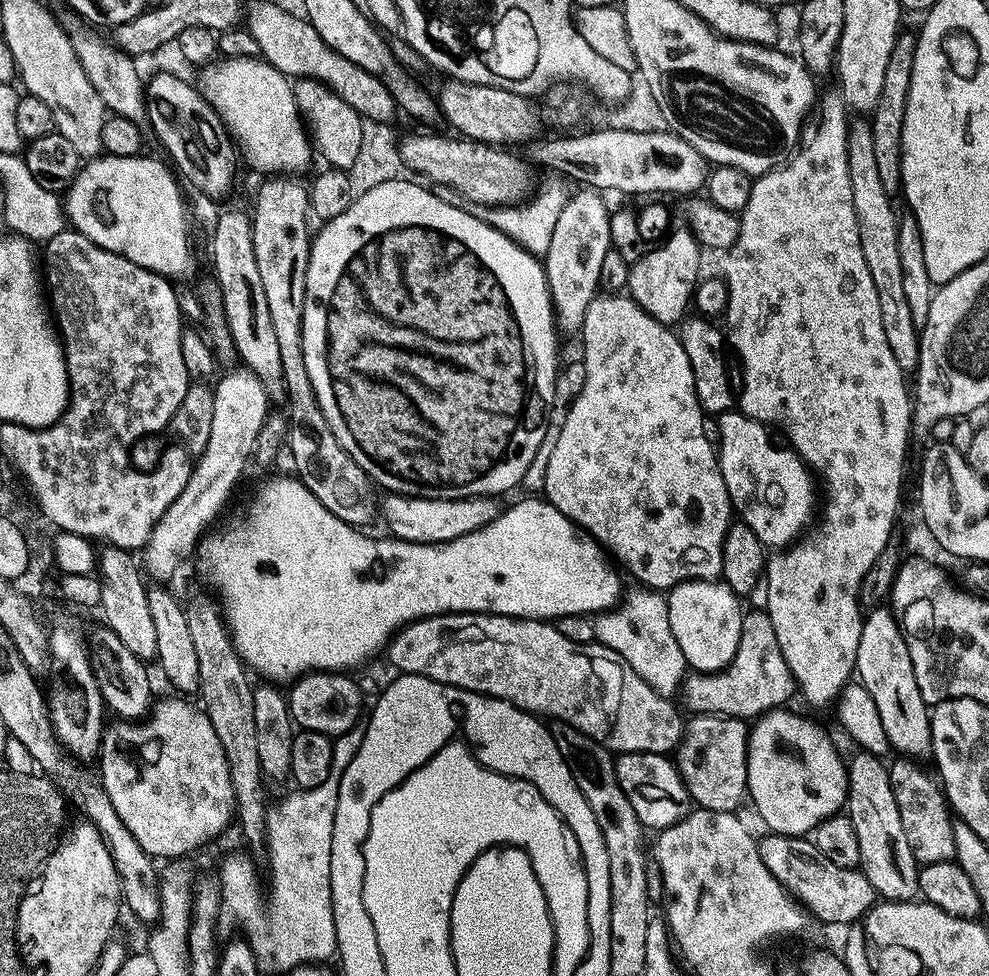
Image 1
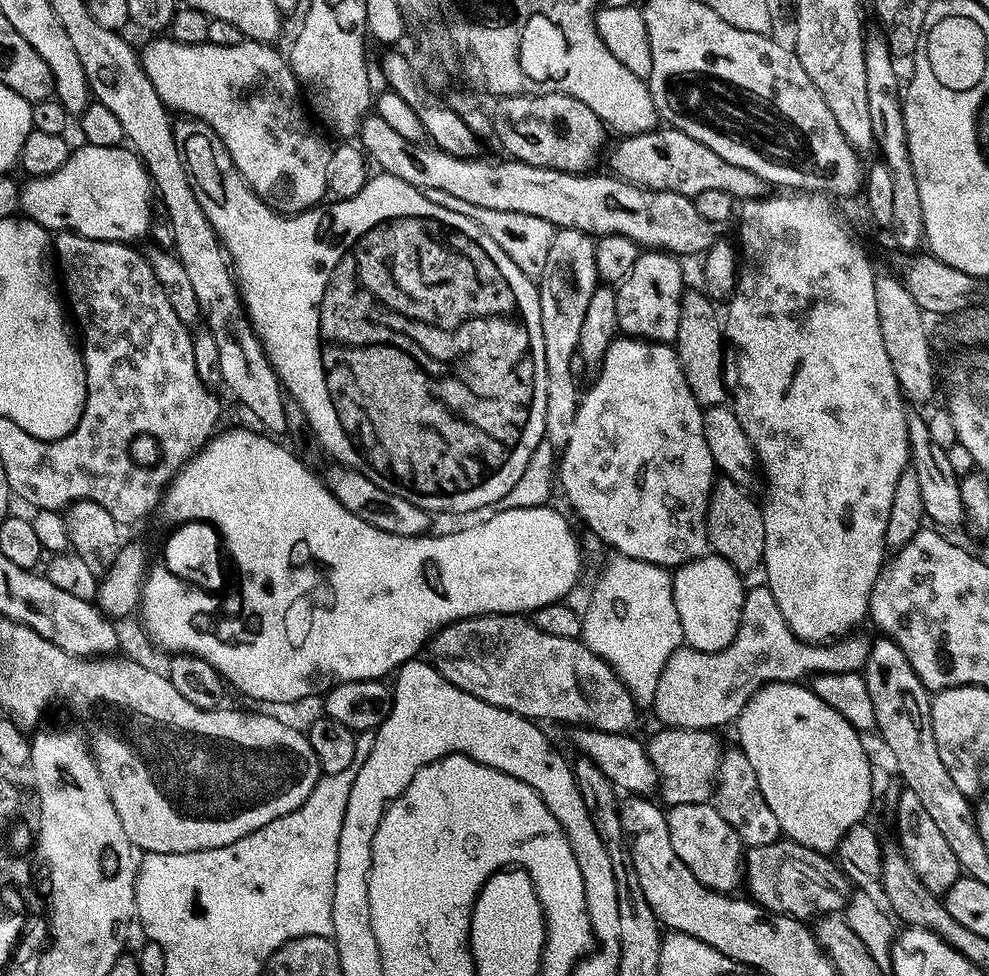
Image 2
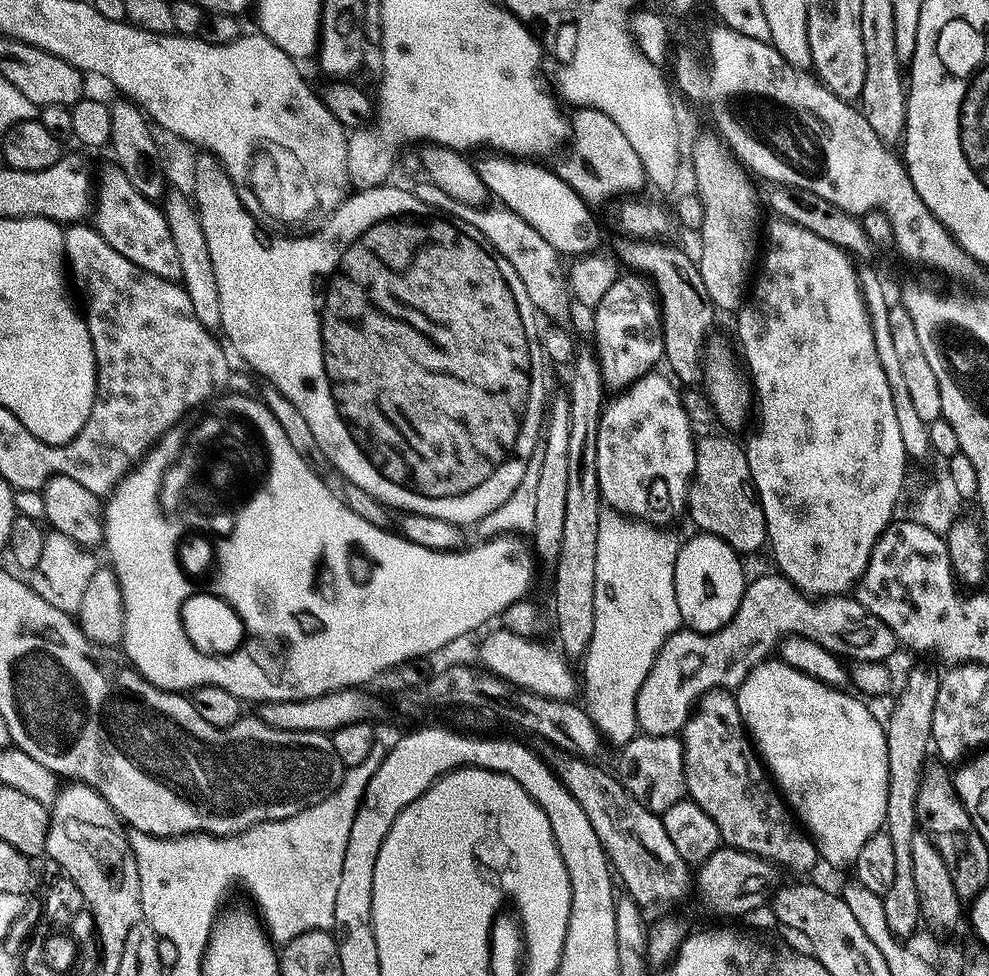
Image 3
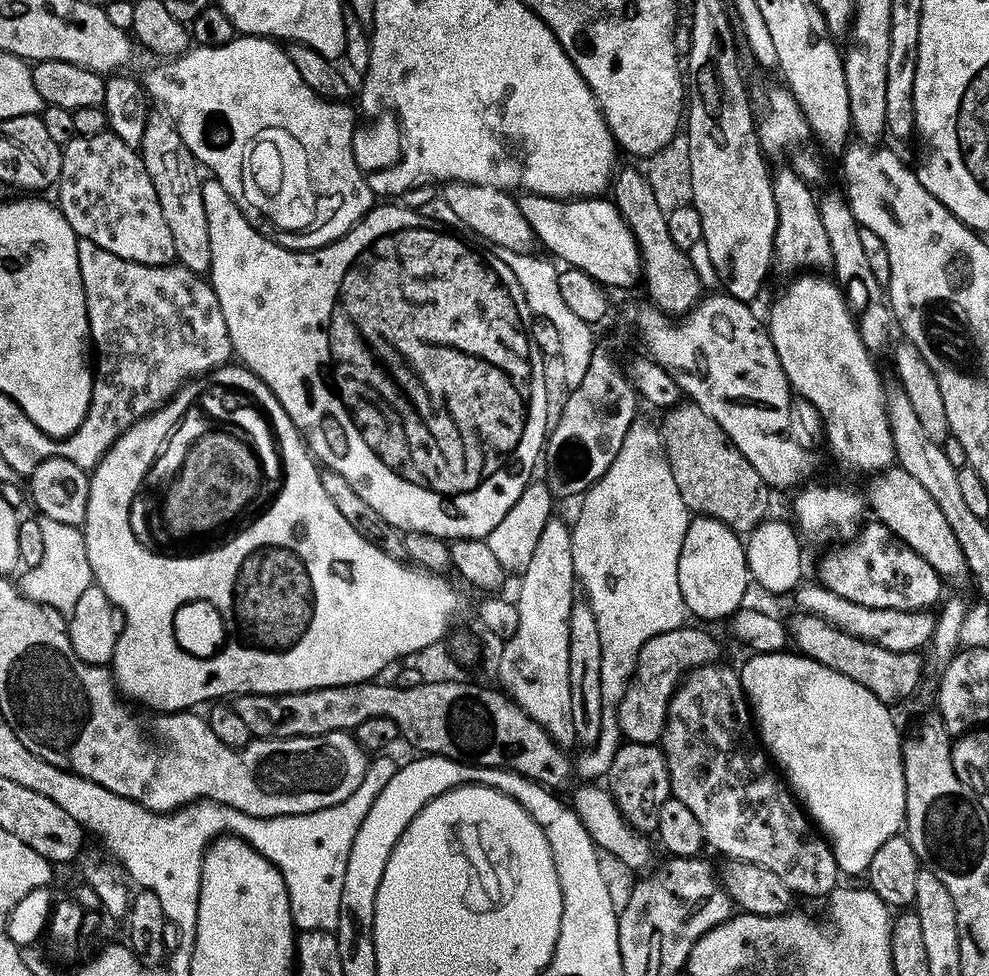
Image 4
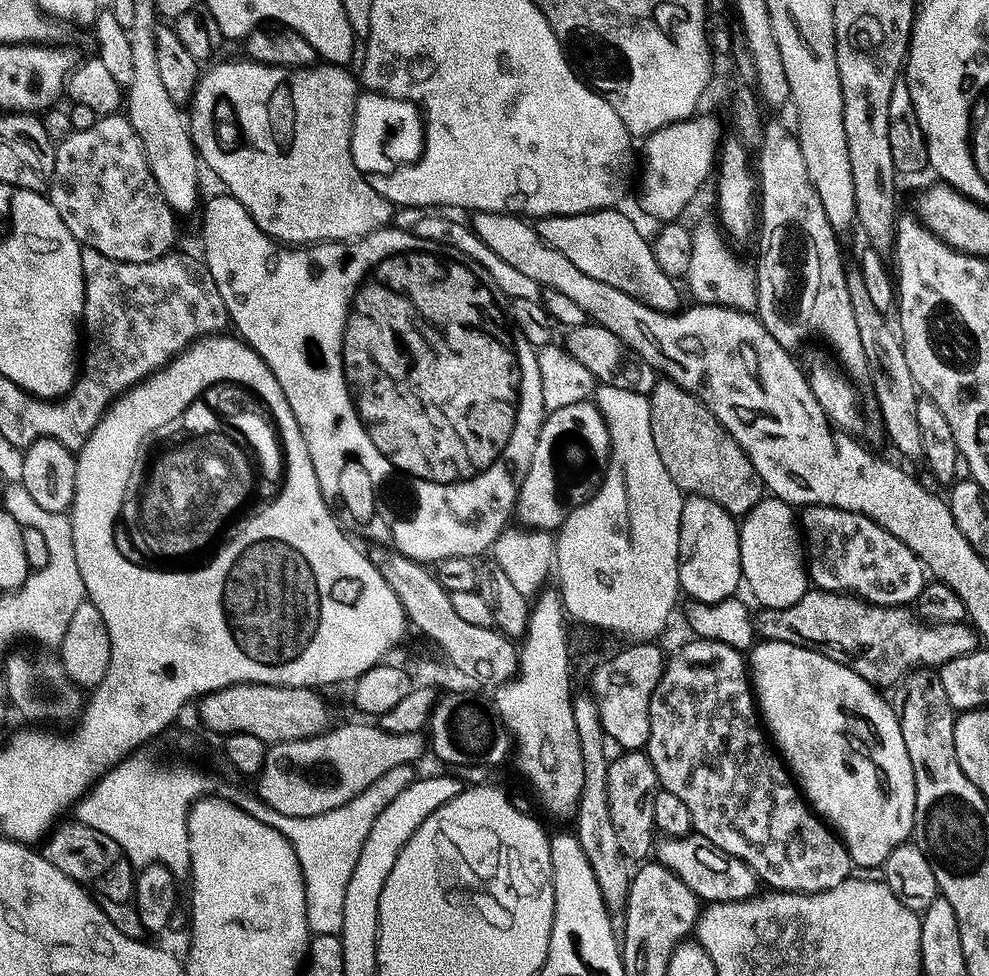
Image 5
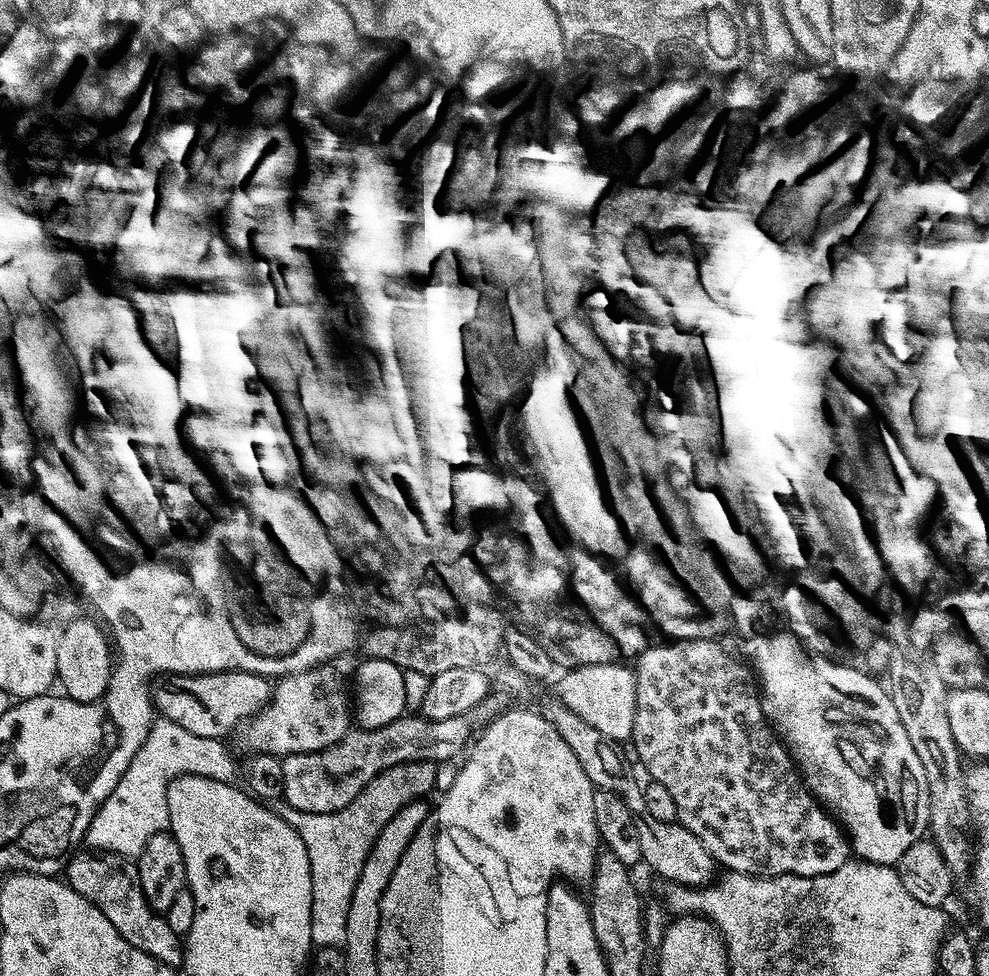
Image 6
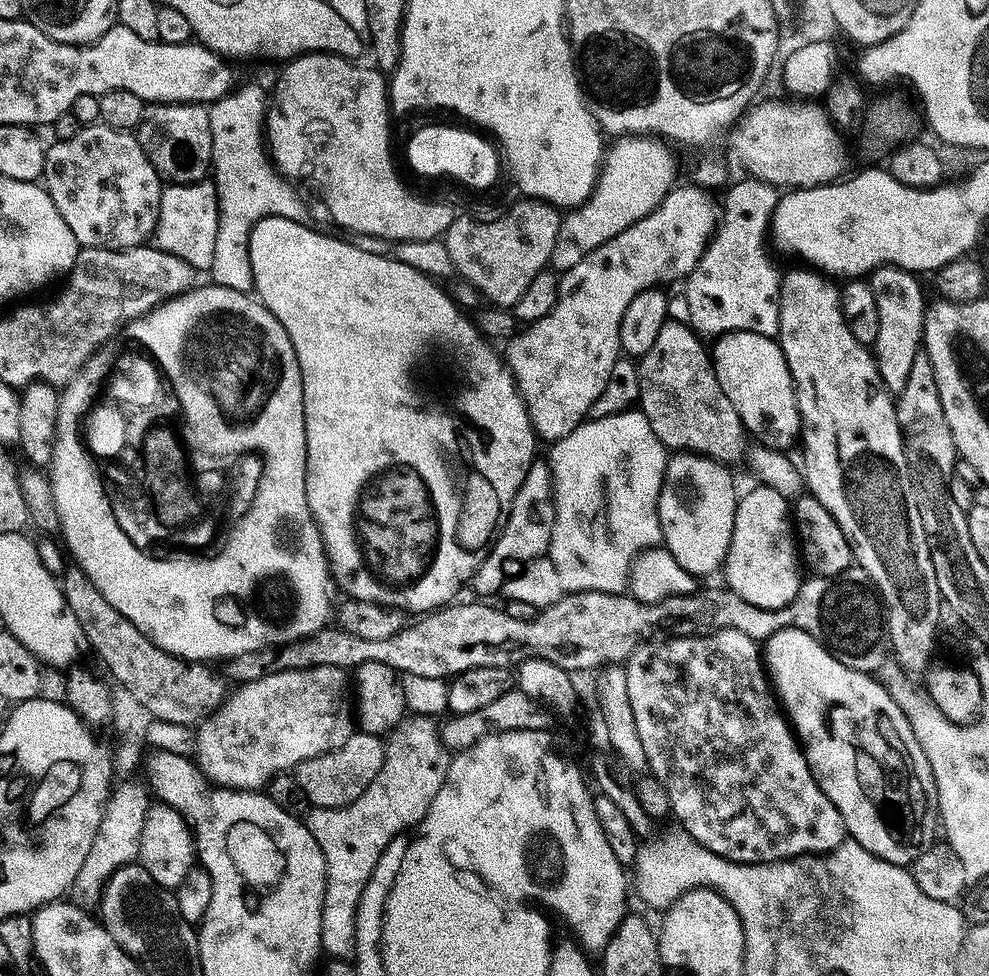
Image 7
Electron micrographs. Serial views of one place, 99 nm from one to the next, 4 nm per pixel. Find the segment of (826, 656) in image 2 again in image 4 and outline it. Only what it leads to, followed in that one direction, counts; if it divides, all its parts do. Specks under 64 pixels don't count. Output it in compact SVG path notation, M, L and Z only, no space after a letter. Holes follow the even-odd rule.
M813 582L812 585L801 587L795 593L794 599L801 604L803 611L810 615L820 616L827 620L834 628L864 640L866 643L874 643L878 647L896 652L915 652L927 649L931 645L936 633L937 617L931 611L907 612L906 610L878 610L858 606L846 598L838 598L829 588ZM685 626L646 642L644 649L635 657L636 672L618 709L623 739L634 744L659 745L668 724L670 702L676 697L685 676L695 668L715 664L720 659L719 642L700 628Z

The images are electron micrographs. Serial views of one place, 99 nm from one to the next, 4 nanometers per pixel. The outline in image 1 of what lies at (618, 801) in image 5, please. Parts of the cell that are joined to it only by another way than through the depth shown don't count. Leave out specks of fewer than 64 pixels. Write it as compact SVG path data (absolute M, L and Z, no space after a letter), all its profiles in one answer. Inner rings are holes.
M693 715L687 721L684 741L674 756L674 763L679 768L693 805L697 809L705 808L711 812L739 813L748 796L748 738L750 728L743 720L732 720L729 716Z

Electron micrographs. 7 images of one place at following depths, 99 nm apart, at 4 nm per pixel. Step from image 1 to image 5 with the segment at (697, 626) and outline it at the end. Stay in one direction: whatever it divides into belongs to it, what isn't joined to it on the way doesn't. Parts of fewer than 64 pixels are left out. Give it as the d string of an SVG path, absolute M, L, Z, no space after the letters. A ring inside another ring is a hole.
M694 496L684 501L682 526L680 527L680 587L683 595L693 596L696 604L717 604L733 599L742 585L742 562L740 561L741 529L736 529L737 521L718 502Z

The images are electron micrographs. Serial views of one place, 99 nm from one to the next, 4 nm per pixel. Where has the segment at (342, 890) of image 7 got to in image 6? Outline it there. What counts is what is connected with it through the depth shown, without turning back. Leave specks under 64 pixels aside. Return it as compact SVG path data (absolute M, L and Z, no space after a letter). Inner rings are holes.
M399 764L388 768L346 810L334 814L306 814L290 807L282 815L294 831L306 842L314 878L314 906L312 907L312 943L317 949L343 949L348 942L350 908L362 872L382 830L406 806L423 801L436 784L437 765Z

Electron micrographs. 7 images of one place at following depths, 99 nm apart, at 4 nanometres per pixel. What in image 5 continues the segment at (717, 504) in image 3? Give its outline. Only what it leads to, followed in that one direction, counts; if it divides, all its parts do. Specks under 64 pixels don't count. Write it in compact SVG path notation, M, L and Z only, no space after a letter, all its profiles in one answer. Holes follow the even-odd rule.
M671 380L657 383L650 397L651 425L659 457L671 478L689 497L701 496L718 502L733 518L752 512L766 496L760 475L738 442L720 425L718 418L699 396L692 396Z

